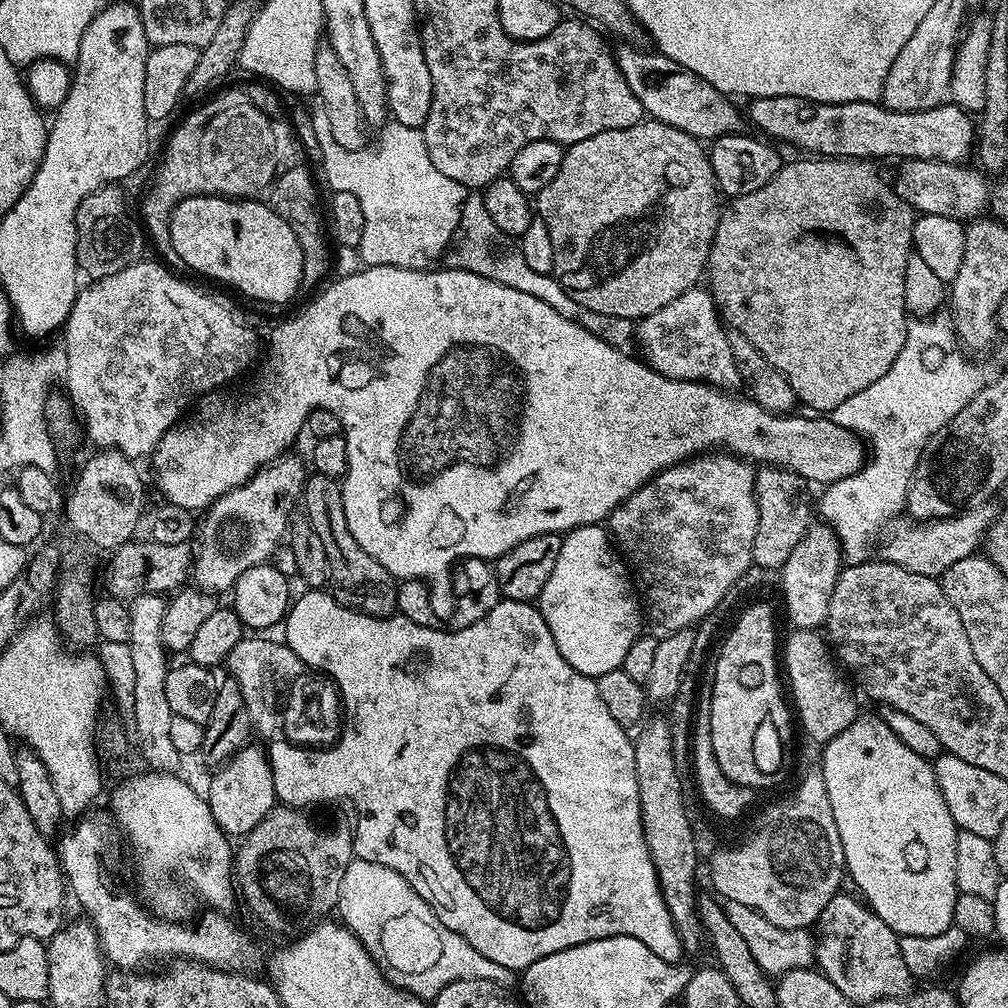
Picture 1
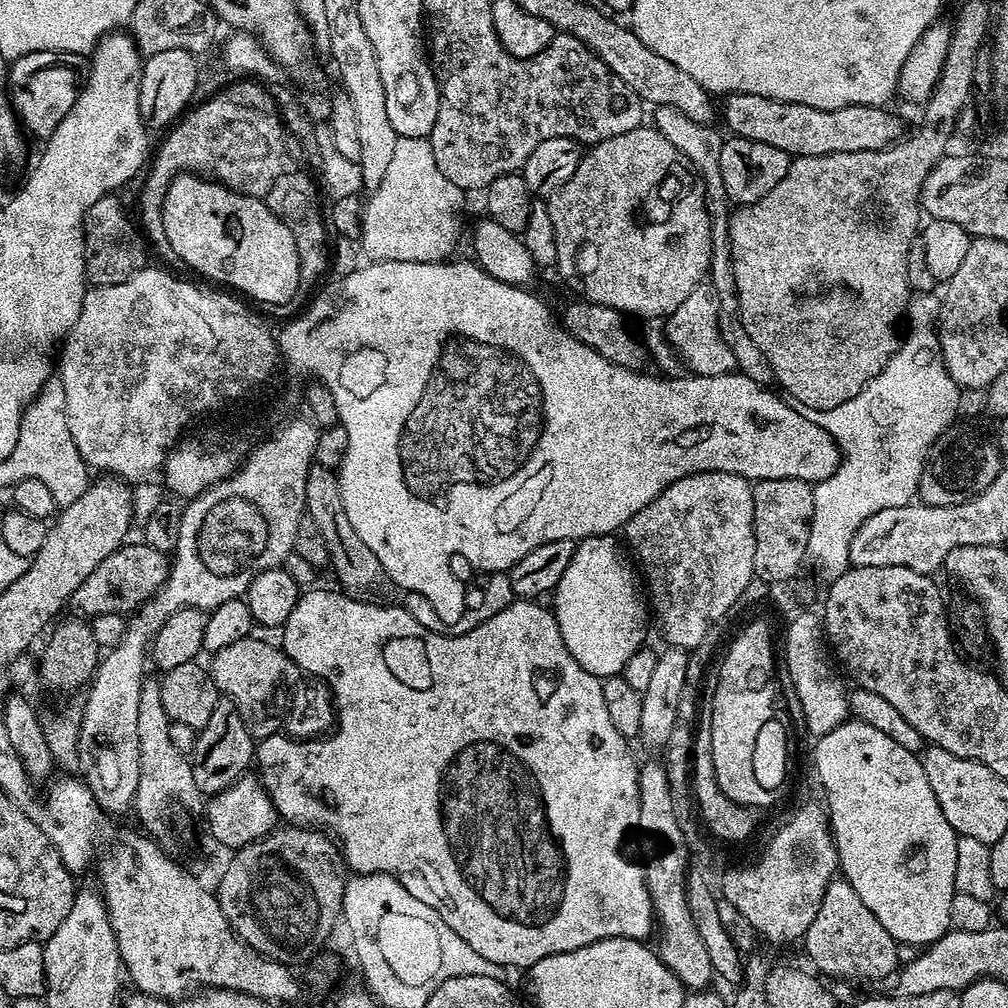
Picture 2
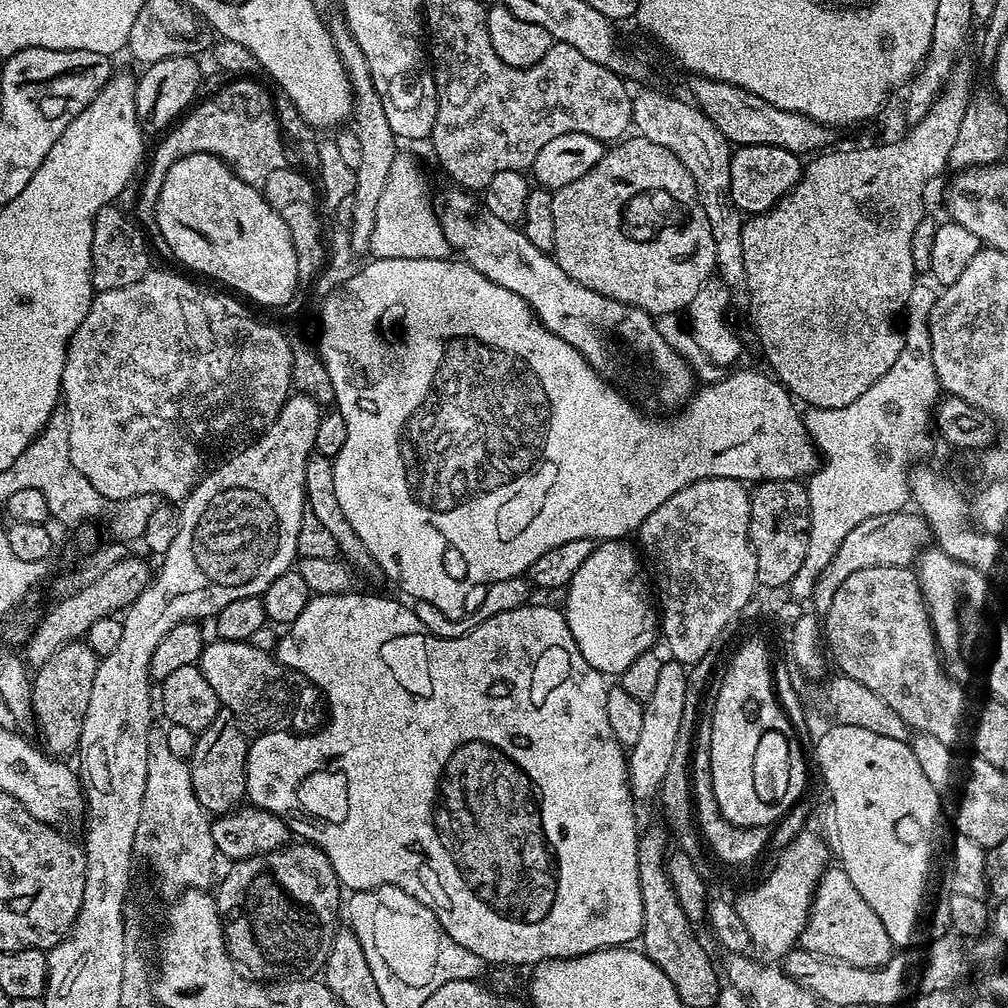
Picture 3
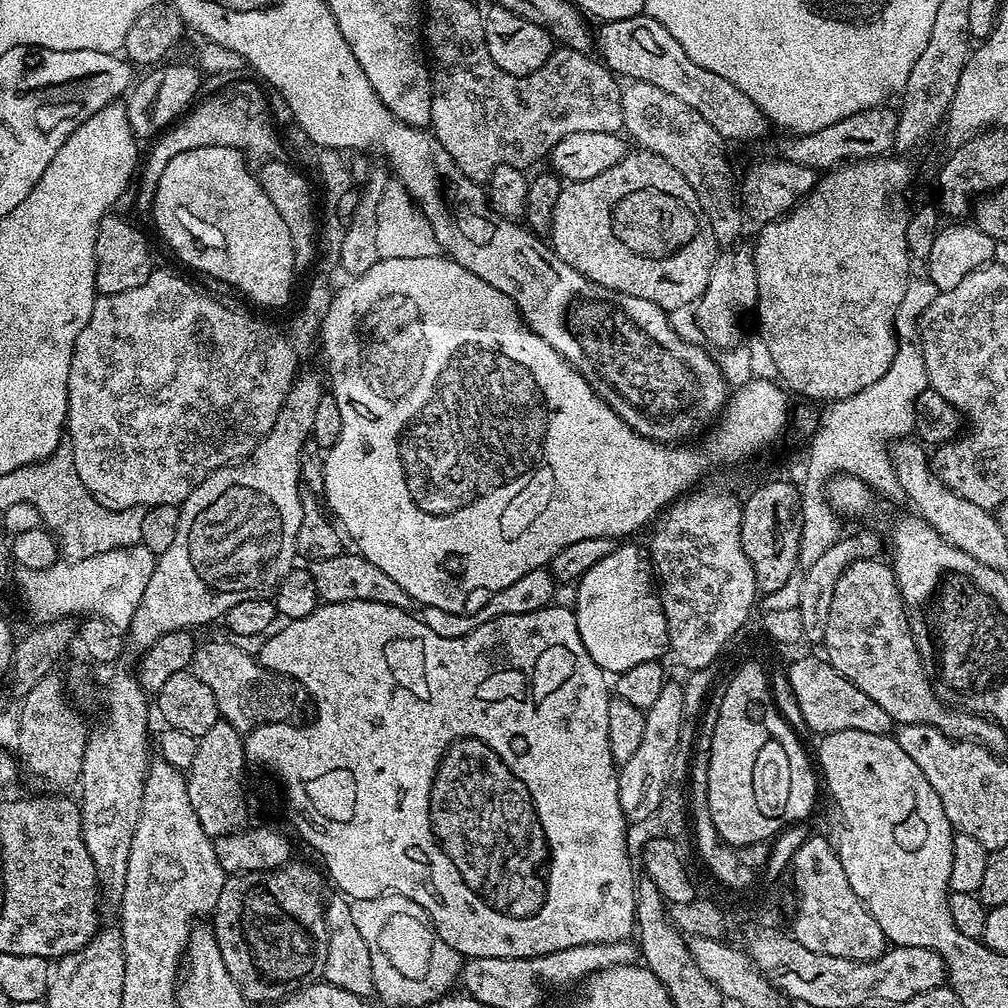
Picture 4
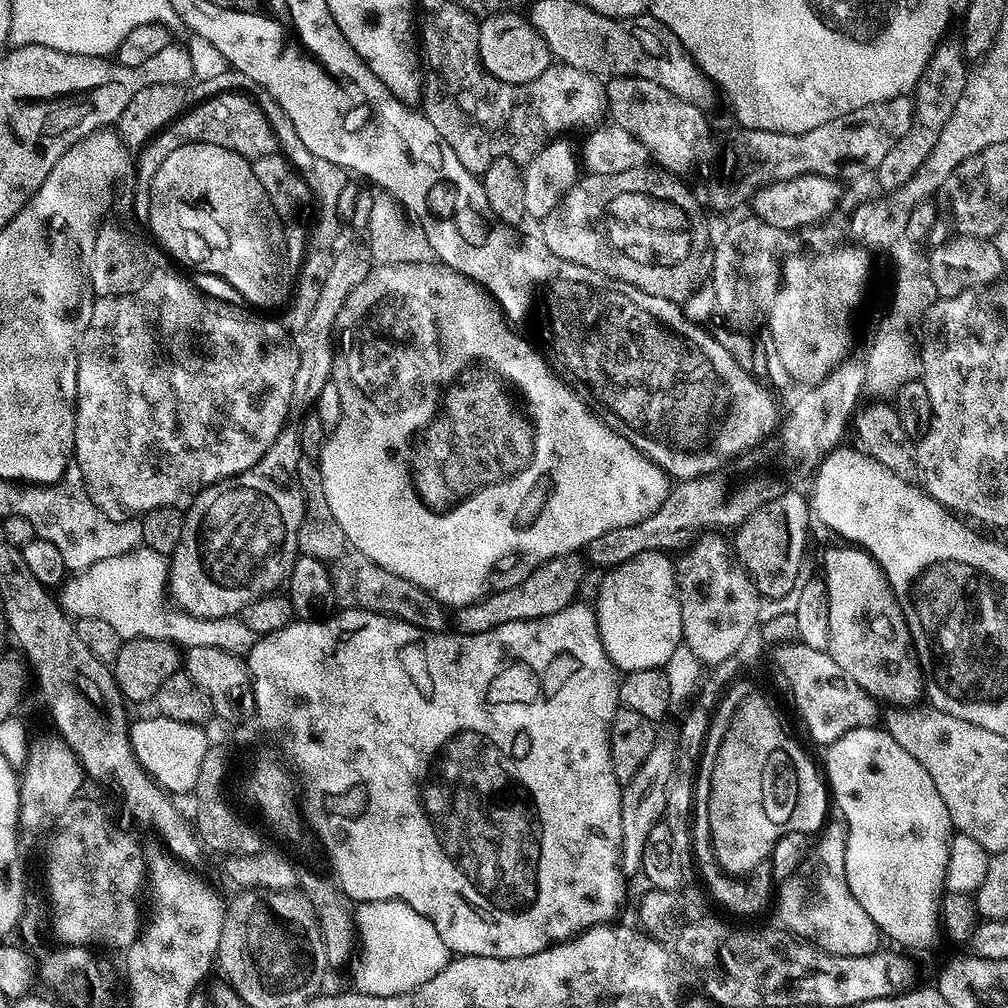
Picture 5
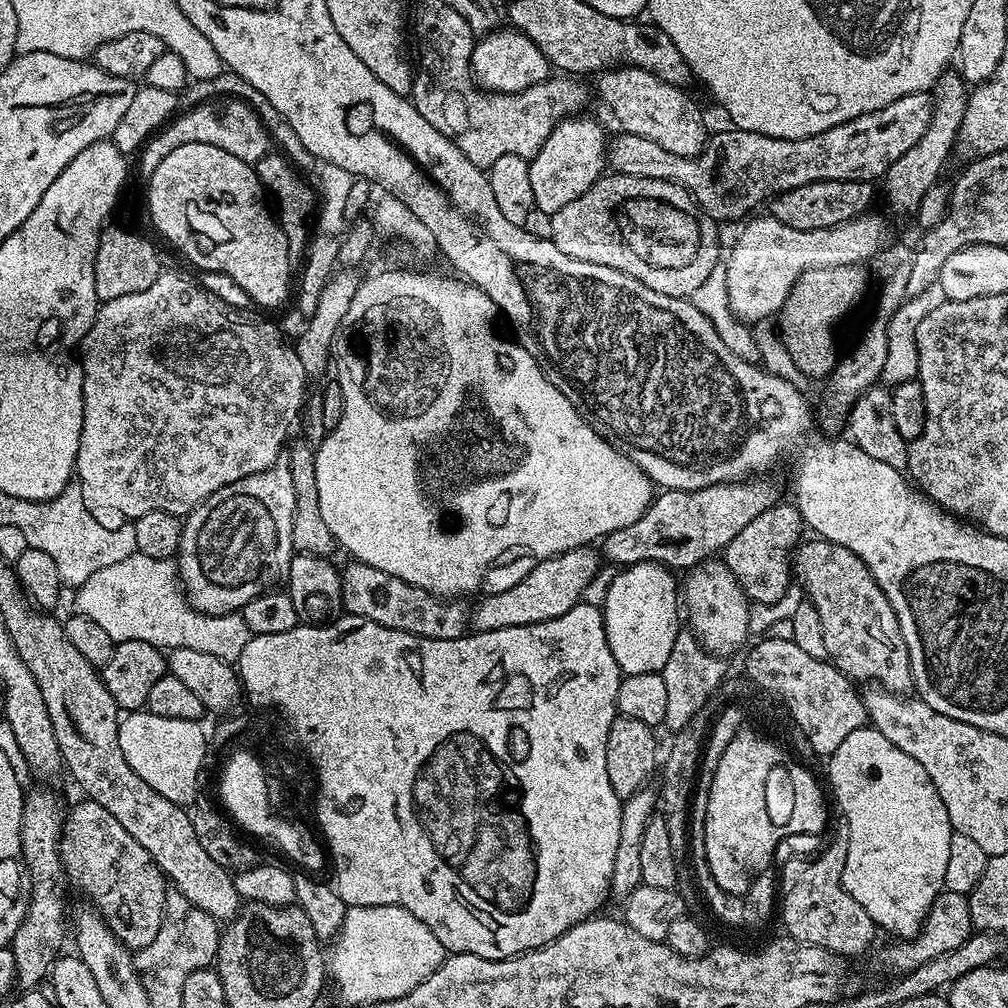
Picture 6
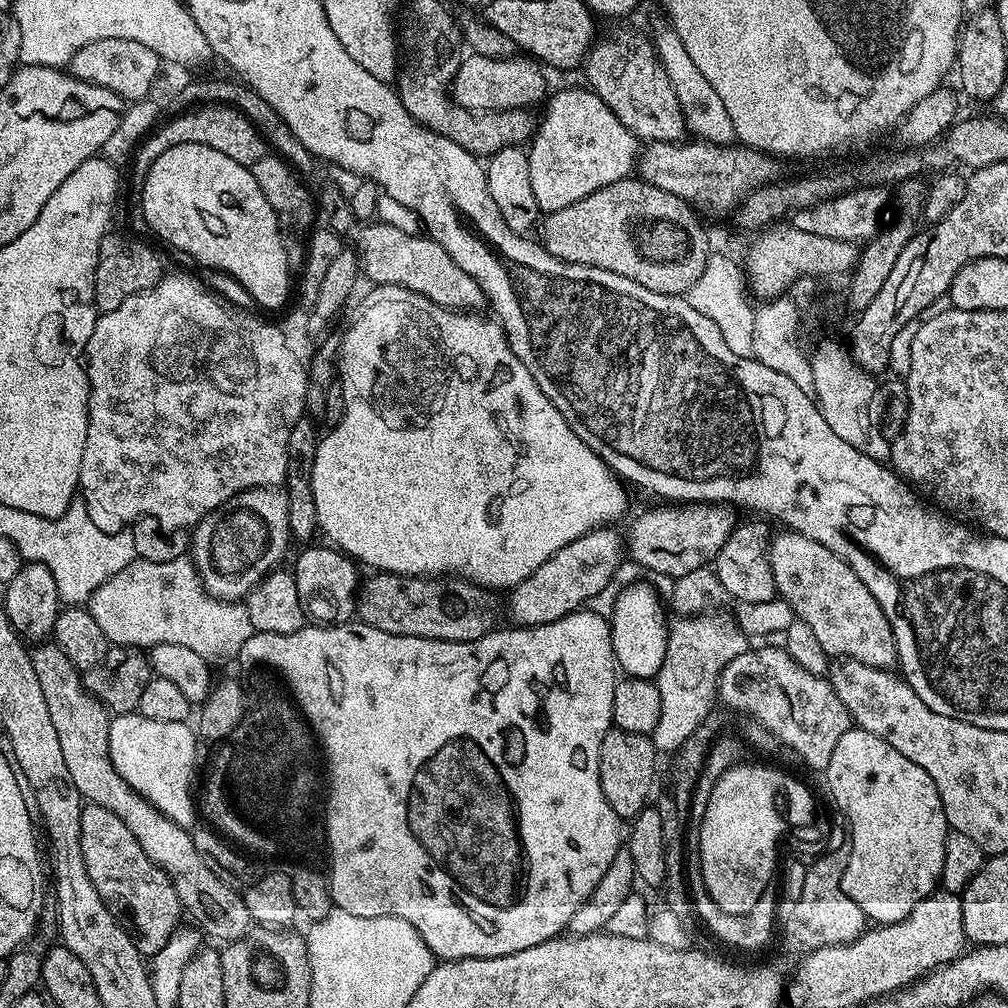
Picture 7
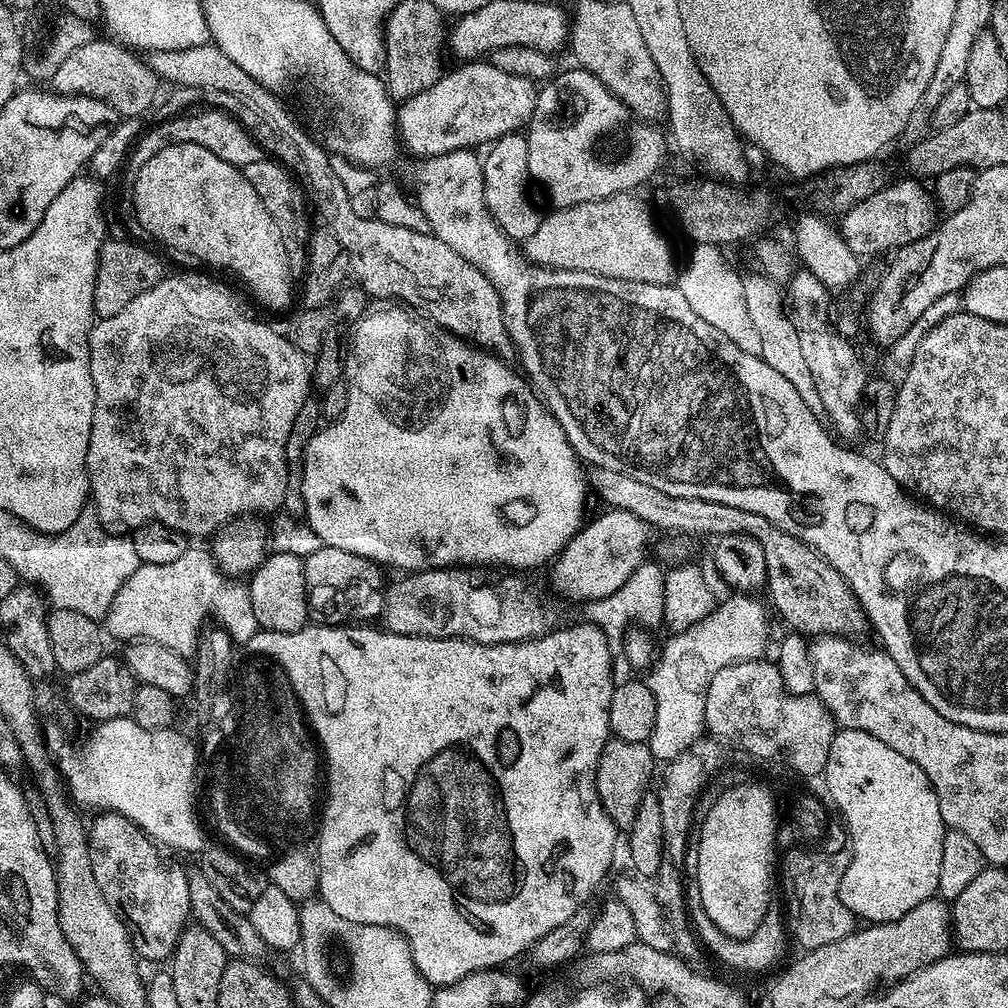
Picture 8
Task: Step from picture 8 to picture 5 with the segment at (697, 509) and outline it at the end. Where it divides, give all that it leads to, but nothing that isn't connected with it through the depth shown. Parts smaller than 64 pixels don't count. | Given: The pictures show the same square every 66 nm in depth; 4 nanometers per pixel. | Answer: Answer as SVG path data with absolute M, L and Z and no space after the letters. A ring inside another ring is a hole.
M840 547L844 548L832 548L824 556L822 579L828 598L826 619L830 622L830 642L826 651L838 666L842 666L848 677L858 682L858 686L862 686L862 690L866 690L877 702L892 704L888 706L919 705L925 695L924 671L920 669L916 648L912 645L912 635L890 582L876 559L863 548Z

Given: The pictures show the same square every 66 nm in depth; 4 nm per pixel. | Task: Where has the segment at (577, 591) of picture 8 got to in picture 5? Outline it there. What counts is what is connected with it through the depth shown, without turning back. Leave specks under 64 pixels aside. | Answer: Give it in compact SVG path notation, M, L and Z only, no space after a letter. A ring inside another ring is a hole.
M563 559L548 560L538 566L518 586L510 586L510 590L493 592L474 604L455 609L455 631L460 634L482 634L486 630L494 630L494 626L502 626L506 622L546 618L546 614L558 614L566 605L573 603L576 596L576 576L567 568Z

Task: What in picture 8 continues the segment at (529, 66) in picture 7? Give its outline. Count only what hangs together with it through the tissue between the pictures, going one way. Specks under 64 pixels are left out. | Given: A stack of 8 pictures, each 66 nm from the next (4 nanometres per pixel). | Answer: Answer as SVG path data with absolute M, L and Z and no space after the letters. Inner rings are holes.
M464 62L456 67L460 68L454 69L453 72L445 71L437 84L399 105L396 113L399 139L403 147L405 144L418 158L476 150L479 149L479 144L491 145L492 141L507 132L520 132L532 119L538 91L533 81L518 74L506 74L506 70L498 70L498 66L487 62Z

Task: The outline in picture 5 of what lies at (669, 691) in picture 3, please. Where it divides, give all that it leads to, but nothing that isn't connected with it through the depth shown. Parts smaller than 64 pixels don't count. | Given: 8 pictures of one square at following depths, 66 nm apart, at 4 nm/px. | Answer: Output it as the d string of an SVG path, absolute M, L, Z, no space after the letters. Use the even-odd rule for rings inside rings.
M675 727L661 731L653 742L650 754L646 754L646 762L638 766L635 776L627 781L621 789L622 798L621 827L622 838L620 839L620 869L625 877L638 876L641 871L642 853L645 850L646 838L649 837L653 826L663 819L665 810L665 794L669 784L670 774L677 771L676 763L676 737Z

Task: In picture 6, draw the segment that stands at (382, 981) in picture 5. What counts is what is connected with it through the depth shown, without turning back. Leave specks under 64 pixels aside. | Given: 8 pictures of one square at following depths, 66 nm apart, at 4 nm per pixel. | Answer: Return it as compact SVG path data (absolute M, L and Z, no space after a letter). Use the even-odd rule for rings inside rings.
M402 906L349 907L345 911L344 925L339 930L335 944L336 949L330 952L330 980L336 983L340 1000L344 1004L370 1006L374 1002L402 998L410 994L414 986L426 982L426 978L430 978L430 974L434 974L434 970L438 970L438 966L446 959L446 949L442 942L438 942L432 931Z

